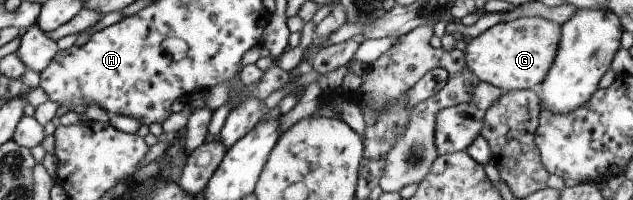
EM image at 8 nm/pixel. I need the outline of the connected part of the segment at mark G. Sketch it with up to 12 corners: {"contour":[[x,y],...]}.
{"contour":[[531,16],[466,40],[464,62],[504,92],[539,85],[560,25]]}

